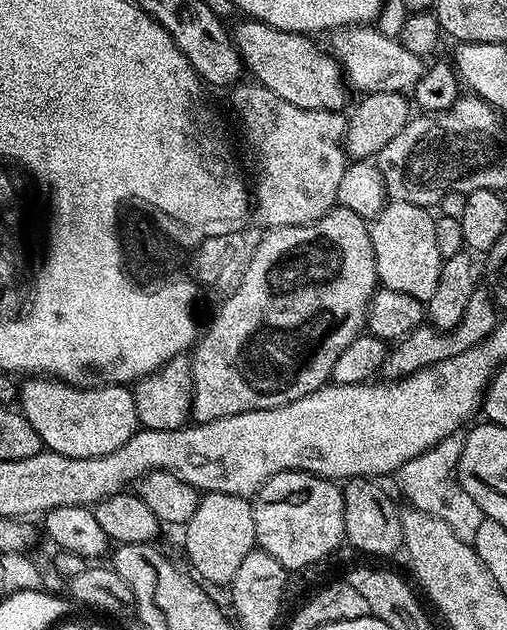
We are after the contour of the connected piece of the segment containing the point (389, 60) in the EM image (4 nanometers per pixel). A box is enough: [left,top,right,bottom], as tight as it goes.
[328,26,428,94]

